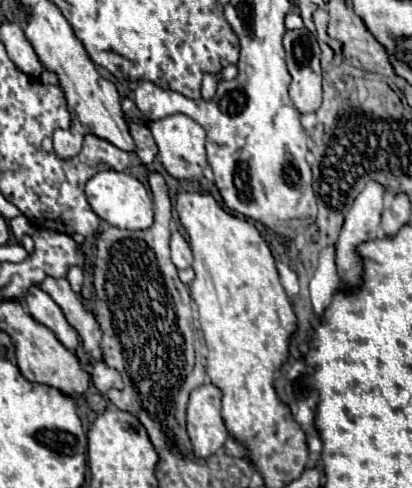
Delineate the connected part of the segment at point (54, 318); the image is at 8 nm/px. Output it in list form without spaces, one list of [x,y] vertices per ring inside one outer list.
[[[34,285],[26,295],[26,309],[38,323],[48,327],[68,351],[76,351],[78,333],[70,327],[62,309],[52,301],[48,293],[44,293],[40,287]]]

